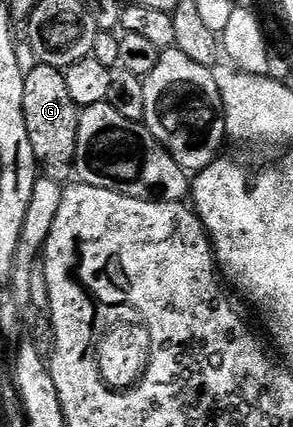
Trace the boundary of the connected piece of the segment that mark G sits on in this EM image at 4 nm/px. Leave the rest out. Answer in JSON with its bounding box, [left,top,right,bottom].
[24,64,81,183]

